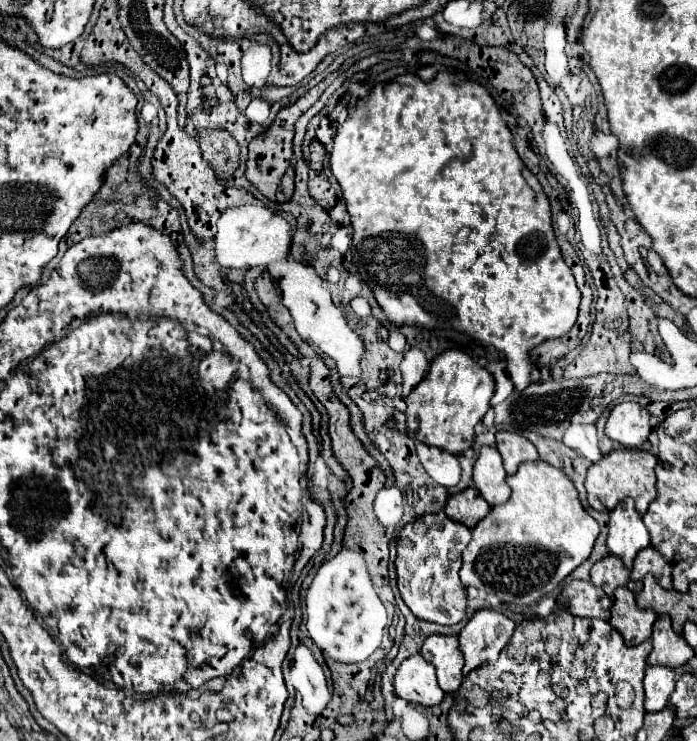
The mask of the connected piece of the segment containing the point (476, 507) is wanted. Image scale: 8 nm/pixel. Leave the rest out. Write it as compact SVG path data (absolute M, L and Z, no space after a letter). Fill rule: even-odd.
M472 487L452 495L444 507L444 513L448 515L448 519L458 521L468 529L474 529L488 515L488 511L490 511L490 505Z

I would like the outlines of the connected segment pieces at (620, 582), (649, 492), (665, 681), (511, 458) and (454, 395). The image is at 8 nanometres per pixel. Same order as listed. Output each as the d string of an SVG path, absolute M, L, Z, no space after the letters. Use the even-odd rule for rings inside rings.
M606 555L592 567L590 581L596 587L600 587L610 599L614 597L614 591L618 587L628 587L634 593L640 593L640 589L642 589L642 583L634 583L630 579L630 569L626 569L624 563L612 555Z
M614 449L608 455L604 455L598 463L594 463L588 469L586 475L586 491L588 491L588 505L596 511L610 513L624 497L632 497L636 503L636 511L640 515L646 513L648 505L656 499L656 467L658 459L640 449Z
M648 667L644 675L644 691L646 691L646 701L644 709L648 713L662 711L674 691L674 671L668 667Z
M512 431L496 433L496 447L502 455L504 469L506 469L508 475L514 475L520 463L538 459L536 447L526 437L522 437L518 433L512 433Z
M448 349L432 361L426 377L404 399L406 405L408 405L408 409L404 411L404 431L414 433L416 441L420 441L424 445L432 445L432 447L444 449L448 453L460 455L460 453L464 453L466 449L472 447L474 427L486 415L492 395L494 395L494 377L484 367L480 367L472 357L468 357L466 353L462 353L458 349Z

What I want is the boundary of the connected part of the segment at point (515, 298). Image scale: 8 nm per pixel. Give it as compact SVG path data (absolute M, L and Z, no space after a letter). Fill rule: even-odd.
M440 71L432 81L422 81L418 75L400 75L394 81L378 83L368 97L350 109L346 121L338 127L334 149L330 153L330 169L336 181L342 187L348 213L352 219L352 263L358 267L362 281L372 287L376 301L382 305L386 317L394 325L418 325L422 329L434 327L454 327L456 331L464 331L474 339L494 345L498 351L506 355L506 369L514 387L520 391L530 383L530 349L536 345L558 339L566 335L576 319L578 319L578 305L580 305L580 291L576 287L572 269L564 263L560 255L560 247L556 243L552 217L550 217L550 203L544 195L542 187L538 185L534 174L526 169L522 159L516 153L512 143L510 129L500 119L500 109L494 97L488 93L486 87L474 81L456 81L450 73Z

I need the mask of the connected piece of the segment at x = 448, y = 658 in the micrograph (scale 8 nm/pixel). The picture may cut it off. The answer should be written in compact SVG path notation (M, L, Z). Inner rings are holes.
M430 635L422 649L422 657L434 665L438 675L438 685L444 689L444 693L456 693L462 683L462 665L464 659L458 651L458 639L446 637L446 635Z

